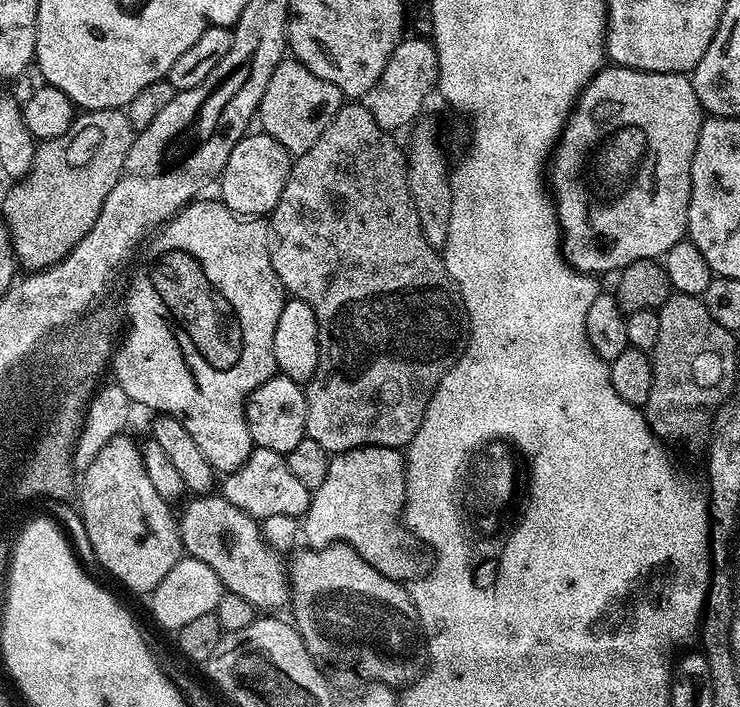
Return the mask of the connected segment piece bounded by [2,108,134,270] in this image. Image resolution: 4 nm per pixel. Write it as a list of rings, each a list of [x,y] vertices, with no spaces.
[[[103,108],[102,110],[81,111],[72,121],[70,130],[53,140],[45,140],[37,147],[34,154],[34,166],[22,180],[13,183],[6,200],[2,205],[2,222],[12,235],[12,249],[16,251],[19,267],[24,270],[39,270],[57,264],[98,222],[98,214],[102,210],[102,202],[106,202],[106,194],[114,190],[114,182],[122,174],[122,162],[126,162],[126,154],[130,154],[134,130],[130,126],[127,111],[119,108]]]

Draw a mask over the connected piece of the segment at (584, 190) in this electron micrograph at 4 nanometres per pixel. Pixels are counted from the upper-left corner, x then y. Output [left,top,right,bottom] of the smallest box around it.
[550,66,706,274]

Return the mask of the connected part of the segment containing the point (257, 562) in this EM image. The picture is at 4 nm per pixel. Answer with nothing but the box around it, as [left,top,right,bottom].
[178,494,290,614]

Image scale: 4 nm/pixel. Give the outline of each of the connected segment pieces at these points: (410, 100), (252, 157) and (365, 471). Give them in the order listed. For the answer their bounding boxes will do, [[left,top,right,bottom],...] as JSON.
[[362,38,438,134],[218,130,293,217],[302,444,430,582]]

